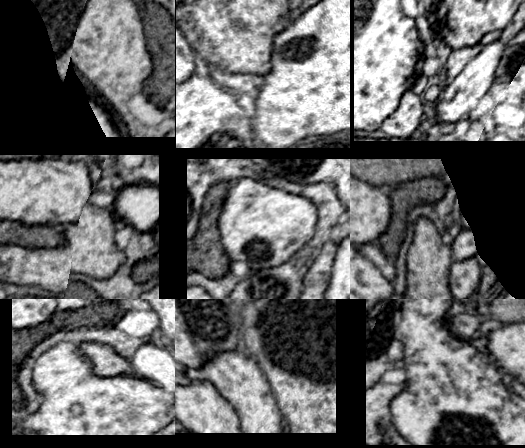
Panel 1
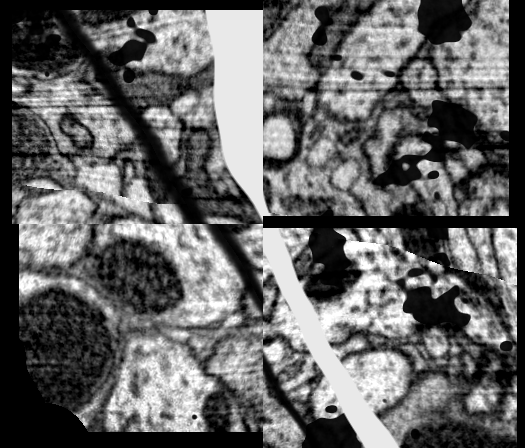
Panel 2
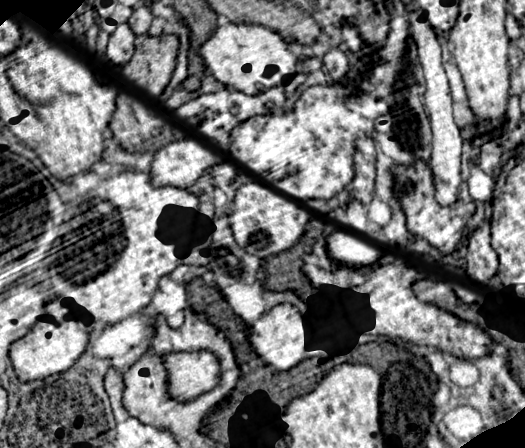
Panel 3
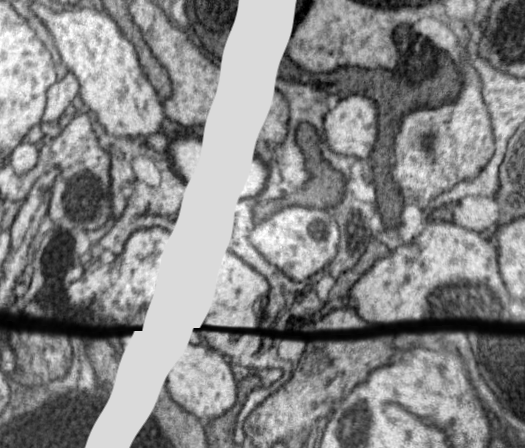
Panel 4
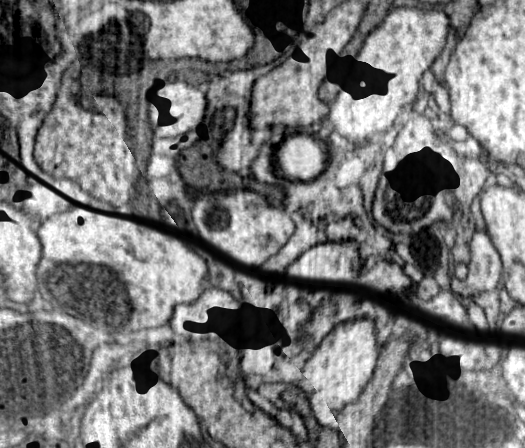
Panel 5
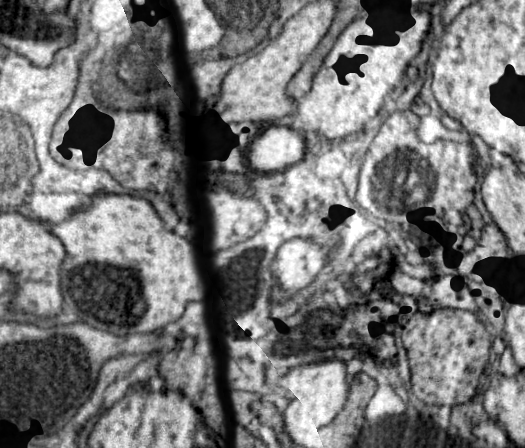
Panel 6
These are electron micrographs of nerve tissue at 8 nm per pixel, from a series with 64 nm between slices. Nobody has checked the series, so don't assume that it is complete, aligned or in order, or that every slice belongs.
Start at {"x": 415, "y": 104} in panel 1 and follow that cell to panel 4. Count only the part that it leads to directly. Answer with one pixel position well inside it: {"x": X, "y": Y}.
{"x": 57, "y": 97}

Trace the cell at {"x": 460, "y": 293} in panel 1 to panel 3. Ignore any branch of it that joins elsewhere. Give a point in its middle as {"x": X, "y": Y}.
{"x": 120, "y": 47}

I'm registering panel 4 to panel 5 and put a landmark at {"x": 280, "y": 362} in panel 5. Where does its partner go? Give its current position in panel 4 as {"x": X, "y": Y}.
{"x": 273, "y": 352}

